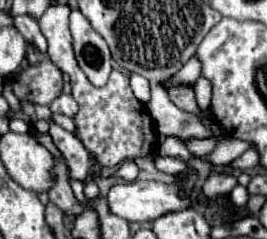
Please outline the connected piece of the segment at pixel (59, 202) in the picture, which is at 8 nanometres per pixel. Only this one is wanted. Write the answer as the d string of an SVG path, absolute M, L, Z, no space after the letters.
M55 159L55 169L53 175L57 177L57 183L49 189L49 199L51 203L55 203L65 215L81 215L85 211L85 205L81 201L75 199L71 187L69 187L69 173L67 173L67 165L63 159Z

